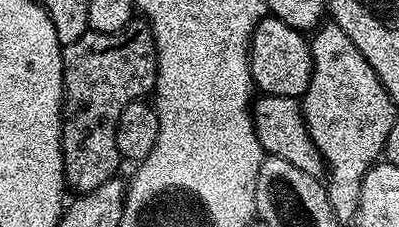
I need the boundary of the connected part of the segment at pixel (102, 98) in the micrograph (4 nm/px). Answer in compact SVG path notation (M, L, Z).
M136 17L117 33L97 33L88 30L77 41L63 47L63 178L76 196L105 185L116 178L121 164L117 149L117 121L125 113L125 105L138 103L155 90L157 49L151 27L146 19Z

